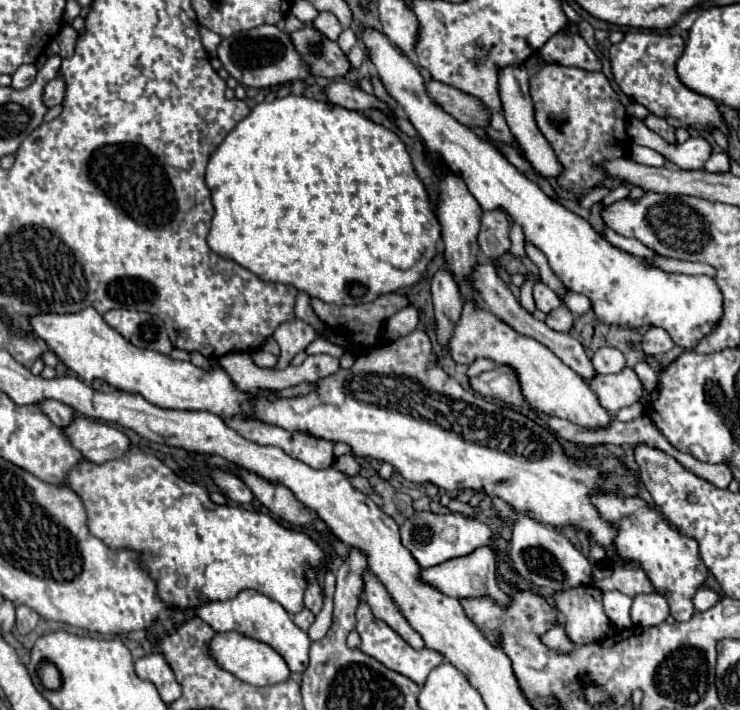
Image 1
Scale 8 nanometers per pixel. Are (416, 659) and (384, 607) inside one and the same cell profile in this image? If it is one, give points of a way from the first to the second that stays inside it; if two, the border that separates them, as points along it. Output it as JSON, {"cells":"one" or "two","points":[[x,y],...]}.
{"cells":"two","points":[[364,597],[367,604],[371,607],[375,618],[383,620],[385,624],[388,624],[411,648],[422,650],[425,647]]}

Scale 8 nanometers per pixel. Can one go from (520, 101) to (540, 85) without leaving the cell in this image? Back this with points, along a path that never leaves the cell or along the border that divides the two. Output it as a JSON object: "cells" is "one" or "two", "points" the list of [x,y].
{"cells":"two","points":[[531,70],[529,78],[530,95],[534,108],[535,122],[541,134],[551,145],[555,156],[557,156],[561,163],[562,169]]}

